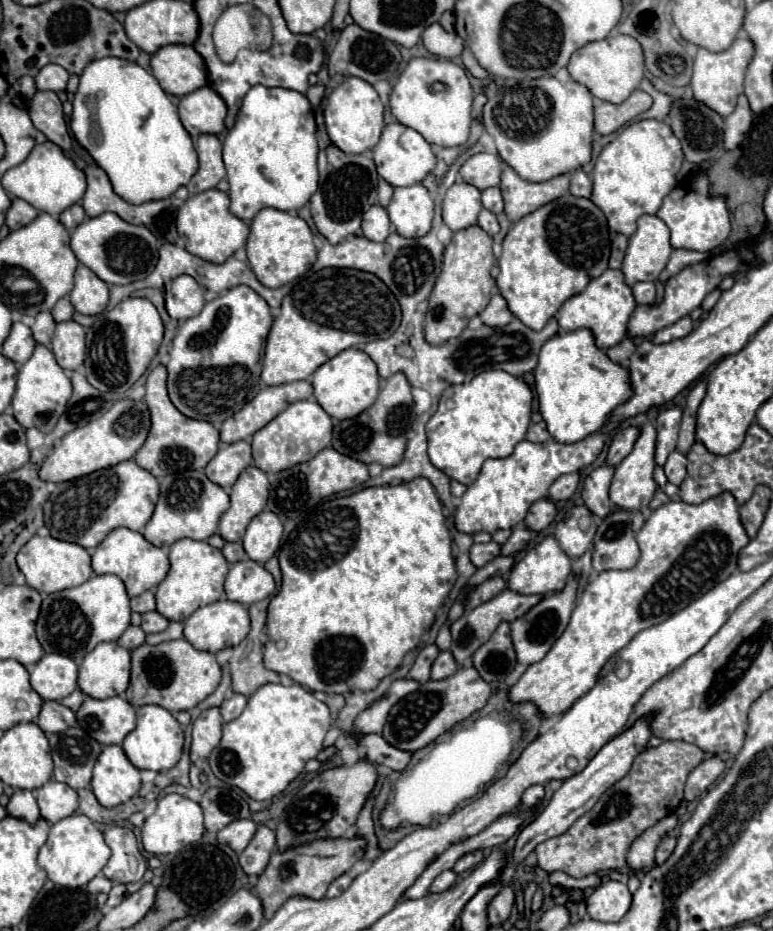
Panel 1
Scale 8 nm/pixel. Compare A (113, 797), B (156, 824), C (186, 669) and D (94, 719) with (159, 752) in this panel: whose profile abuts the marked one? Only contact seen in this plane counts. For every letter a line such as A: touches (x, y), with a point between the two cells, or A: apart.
A: touches (128, 758)
B: apart
C: touches (156, 705)
D: touches (134, 726)

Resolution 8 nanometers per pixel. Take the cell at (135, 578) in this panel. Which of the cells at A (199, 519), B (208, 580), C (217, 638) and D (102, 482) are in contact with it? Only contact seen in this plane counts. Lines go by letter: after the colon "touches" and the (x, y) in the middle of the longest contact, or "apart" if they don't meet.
A: touches (150, 542)
B: touches (167, 571)
C: apart
D: touches (114, 529)

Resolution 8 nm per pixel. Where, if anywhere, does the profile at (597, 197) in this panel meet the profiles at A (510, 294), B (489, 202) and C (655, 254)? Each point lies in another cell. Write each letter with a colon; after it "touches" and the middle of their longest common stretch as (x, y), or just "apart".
A: touches (602, 213)
B: apart
C: touches (637, 219)

